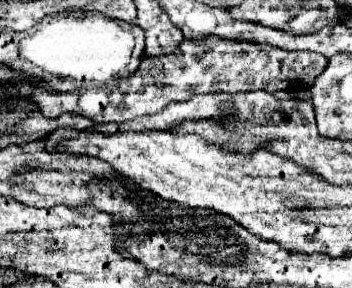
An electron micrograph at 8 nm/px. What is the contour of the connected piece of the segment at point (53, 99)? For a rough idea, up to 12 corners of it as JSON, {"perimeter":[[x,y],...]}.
{"perimeter":[[182,41],[126,81],[84,93],[20,95],[46,117],[94,123],[154,115],[198,93],[308,89],[328,65],[312,51]]}

